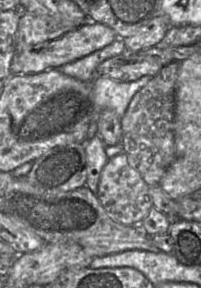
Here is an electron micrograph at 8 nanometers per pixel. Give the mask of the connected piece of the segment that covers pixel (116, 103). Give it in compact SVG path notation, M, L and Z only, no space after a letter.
M96 75L92 82L92 89L94 104L98 108L98 116L101 110L109 109L121 120L133 96L152 78L143 76L132 82L122 82L107 76Z

